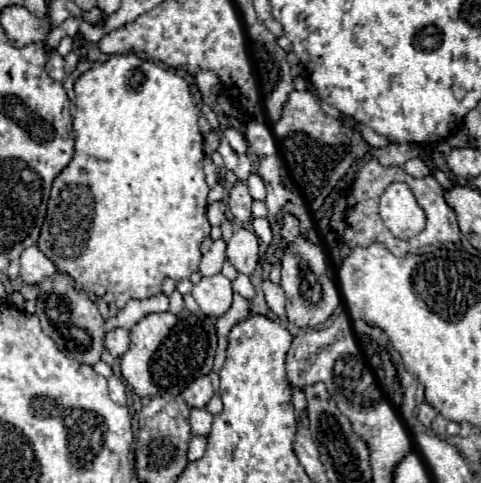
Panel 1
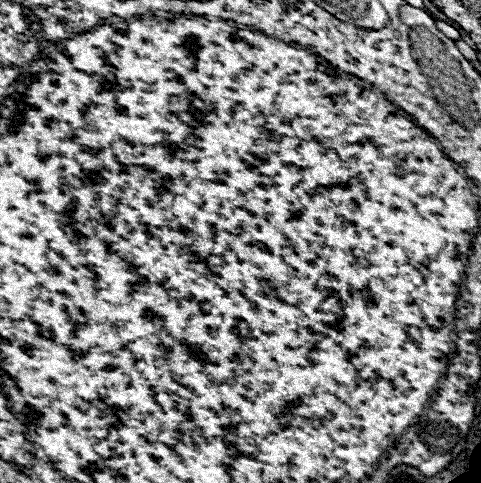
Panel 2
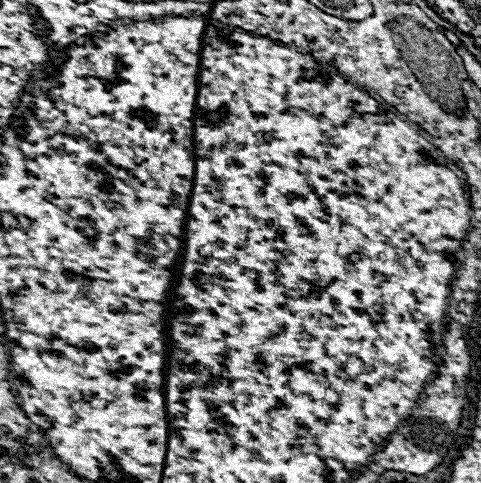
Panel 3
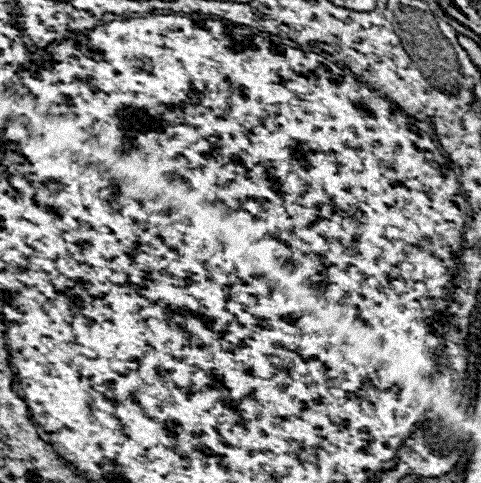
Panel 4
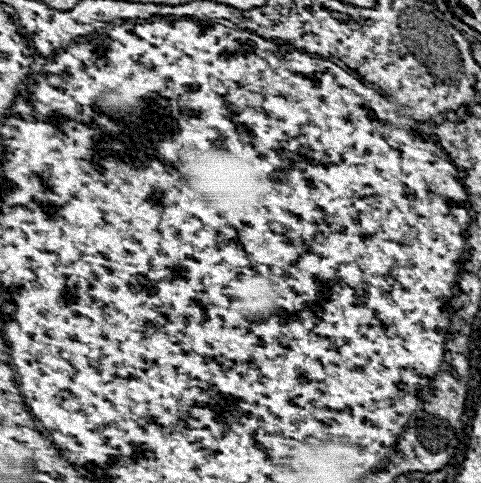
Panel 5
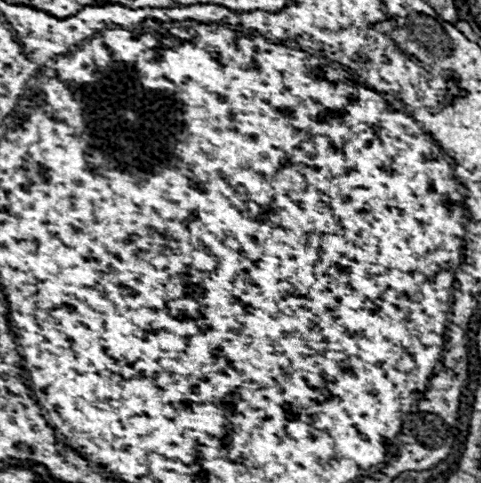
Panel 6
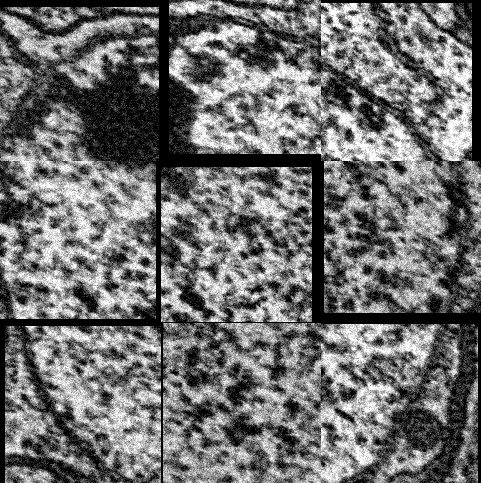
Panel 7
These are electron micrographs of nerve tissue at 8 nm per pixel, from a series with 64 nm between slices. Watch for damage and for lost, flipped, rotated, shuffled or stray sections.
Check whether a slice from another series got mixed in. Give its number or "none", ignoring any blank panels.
1

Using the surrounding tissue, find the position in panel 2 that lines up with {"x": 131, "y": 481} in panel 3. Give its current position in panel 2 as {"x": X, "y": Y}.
{"x": 124, "y": 480}

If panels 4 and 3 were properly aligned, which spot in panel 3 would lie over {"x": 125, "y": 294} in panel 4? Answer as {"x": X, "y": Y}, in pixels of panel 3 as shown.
{"x": 141, "y": 293}

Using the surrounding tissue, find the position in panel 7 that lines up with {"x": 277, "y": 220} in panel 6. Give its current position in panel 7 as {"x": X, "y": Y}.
{"x": 267, "y": 226}

